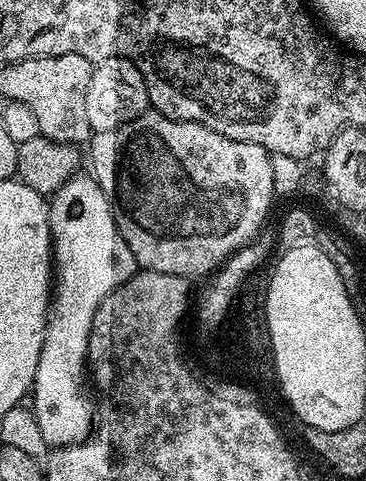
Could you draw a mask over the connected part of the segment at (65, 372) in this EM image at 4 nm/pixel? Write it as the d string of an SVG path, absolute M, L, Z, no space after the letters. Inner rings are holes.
M78 173L72 179L69 179L61 188L52 196L49 204L49 223L53 227L53 257L55 260L55 294L51 299L51 310L49 312L49 326L45 329L45 344L41 350L42 355L39 357L39 365L37 366L37 377L33 382L33 390L31 392L31 409L35 413L35 417L39 421L39 427L43 432L43 439L49 443L50 448L68 447L71 443L81 443L88 439L95 427L95 407L91 402L91 395L85 392L85 383L87 387L87 356L89 354L89 338L91 337L91 325L95 313L99 309L101 300L106 299L116 287L121 287L127 282L133 274L138 270L135 257L131 253L131 249L127 245L127 241L123 241L123 237L117 231L117 219L113 215L110 196L106 195L105 190L98 185L96 179L85 173Z

